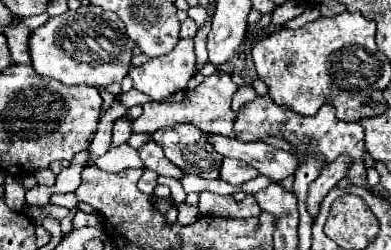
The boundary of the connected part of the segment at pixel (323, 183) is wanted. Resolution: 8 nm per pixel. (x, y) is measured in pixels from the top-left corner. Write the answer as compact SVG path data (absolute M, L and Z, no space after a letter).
M347 157L335 159L335 163L331 163L327 169L323 169L321 175L313 183L309 183L309 191L307 191L305 203L307 203L307 211L309 211L309 215L313 219L319 213L323 197L337 185L339 179L343 179L343 175L347 171L347 163L349 163Z

